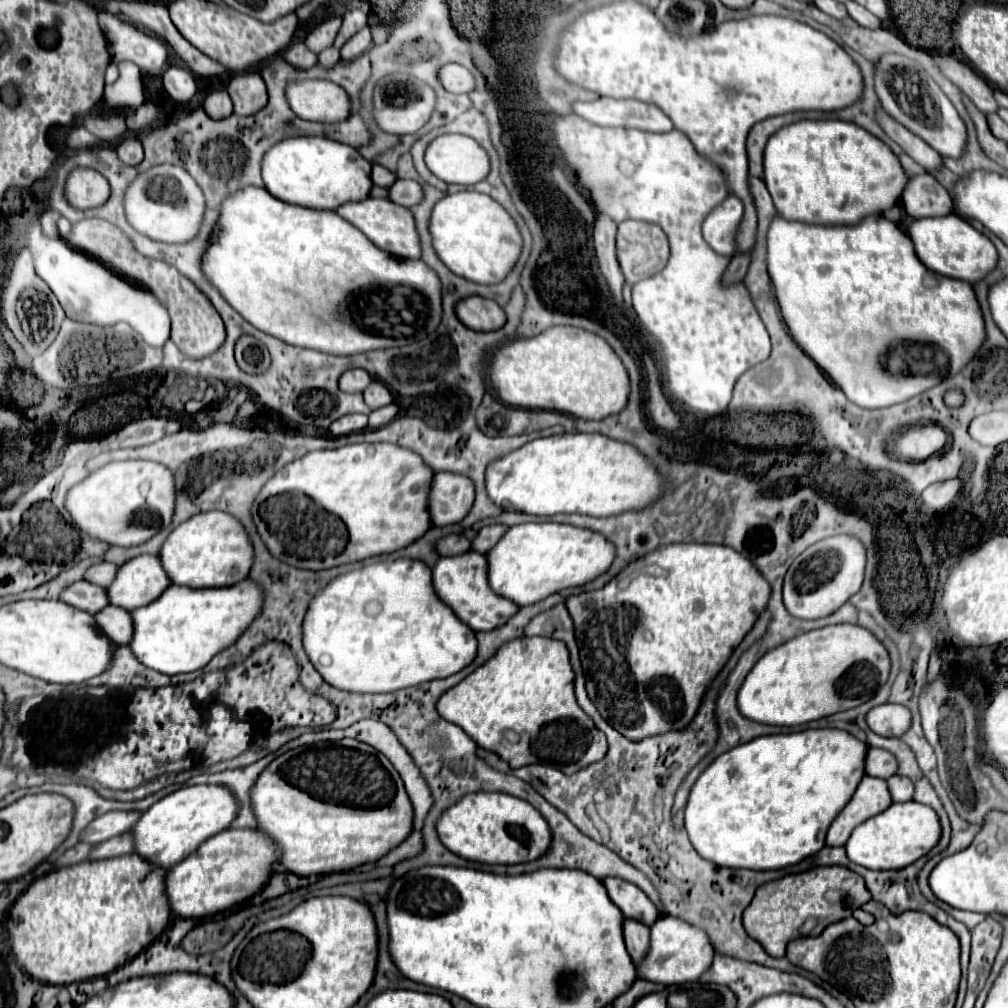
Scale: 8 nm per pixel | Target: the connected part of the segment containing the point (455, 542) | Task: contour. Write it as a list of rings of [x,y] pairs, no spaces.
[[[450,534],[446,538],[442,538],[438,544],[436,544],[436,550],[440,556],[456,556],[456,554],[464,554],[472,548],[470,540],[462,534]]]

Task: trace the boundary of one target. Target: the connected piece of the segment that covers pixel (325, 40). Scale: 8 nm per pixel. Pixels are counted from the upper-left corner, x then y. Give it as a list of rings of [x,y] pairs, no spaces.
[[[330,18],[330,20],[326,20],[326,22],[322,22],[320,26],[316,26],[310,34],[308,34],[308,38],[306,38],[306,48],[310,50],[310,52],[314,52],[314,54],[320,54],[322,50],[326,50],[326,48],[330,48],[332,44],[334,44],[334,38],[336,38],[336,34],[338,34],[338,30],[340,30],[340,24],[342,24],[342,18]]]

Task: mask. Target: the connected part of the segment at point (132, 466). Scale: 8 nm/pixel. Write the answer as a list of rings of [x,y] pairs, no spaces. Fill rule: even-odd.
[[[124,460],[110,462],[76,484],[68,492],[66,510],[74,524],[86,534],[92,534],[92,538],[100,538],[116,546],[138,546],[162,528],[170,526],[174,502],[174,474],[164,464],[150,460]]]

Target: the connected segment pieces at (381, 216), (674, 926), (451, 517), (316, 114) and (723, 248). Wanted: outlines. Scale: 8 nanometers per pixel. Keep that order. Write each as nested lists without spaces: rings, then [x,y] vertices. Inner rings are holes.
[[[366,198],[362,202],[350,202],[344,204],[336,210],[344,220],[348,220],[350,224],[354,224],[356,228],[360,228],[370,242],[374,242],[380,250],[390,252],[398,258],[420,258],[422,256],[422,248],[420,248],[420,236],[416,230],[416,222],[414,216],[408,208],[398,206],[390,200],[380,200],[380,198]]]
[[[660,916],[656,924],[650,928],[650,932],[652,932],[650,952],[638,966],[638,978],[658,982],[664,986],[686,984],[698,980],[712,966],[714,948],[704,930],[674,916]]]
[[[436,472],[430,490],[430,514],[434,526],[458,524],[474,504],[474,482],[464,474]]]
[[[328,80],[292,82],[286,88],[286,96],[296,116],[308,122],[336,124],[350,116],[350,98],[346,90]]]
[[[728,196],[720,206],[716,206],[702,224],[704,240],[722,256],[732,256],[736,252],[736,232],[744,216],[744,204],[736,196]]]

